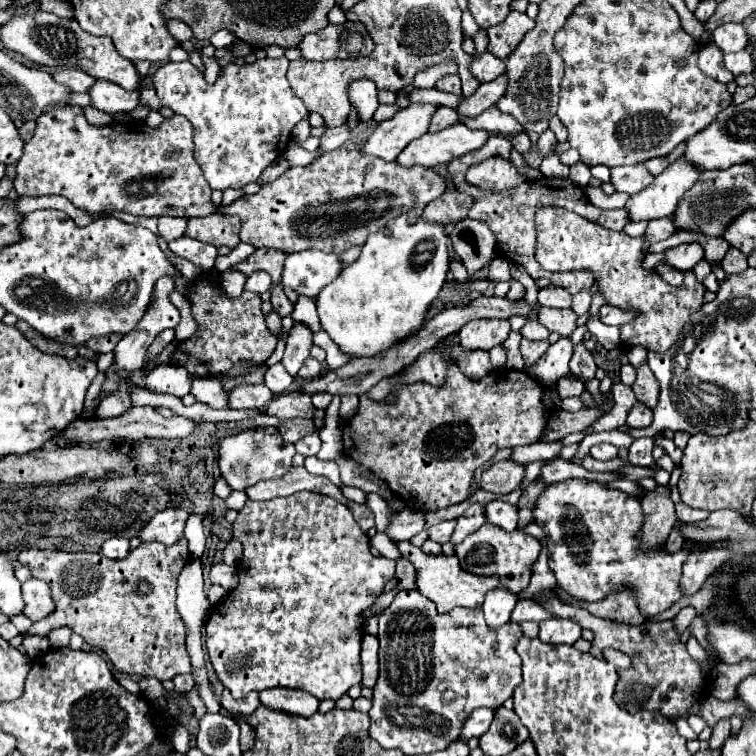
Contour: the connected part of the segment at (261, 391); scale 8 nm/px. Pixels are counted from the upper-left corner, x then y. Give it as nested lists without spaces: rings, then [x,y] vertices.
[[[259,382],[259,384],[239,384],[229,394],[229,406],[235,410],[249,410],[249,408],[265,408],[271,402],[273,394],[271,390]]]

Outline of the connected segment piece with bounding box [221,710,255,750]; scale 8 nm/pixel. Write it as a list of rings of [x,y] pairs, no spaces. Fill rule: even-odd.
[[[221,710],[221,714],[233,718],[233,720],[239,724],[239,728],[241,728],[241,748],[243,748],[243,750],[249,750],[249,748],[253,746],[253,740],[255,740],[255,730],[253,730],[253,726],[247,724],[247,722],[241,718],[241,714],[227,712],[227,710]]]

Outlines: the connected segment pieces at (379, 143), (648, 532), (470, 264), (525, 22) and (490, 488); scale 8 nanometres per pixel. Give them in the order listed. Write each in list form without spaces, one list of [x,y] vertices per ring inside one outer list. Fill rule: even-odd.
[[[409,104],[391,120],[379,122],[361,152],[365,156],[377,156],[381,160],[393,162],[411,140],[427,132],[433,108],[433,104]]]
[[[669,484],[647,492],[645,498],[641,498],[641,506],[645,512],[645,540],[649,540],[649,544],[667,540],[669,530],[677,520]]]
[[[465,218],[457,222],[455,230],[451,232],[451,242],[463,266],[467,268],[469,278],[473,278],[497,254],[493,232],[489,232],[487,224],[479,220]]]
[[[509,12],[509,16],[487,30],[489,36],[489,52],[501,60],[505,60],[523,40],[523,36],[535,26],[535,20],[531,20],[527,14],[521,12]]]
[[[501,460],[491,464],[481,478],[481,486],[487,492],[495,492],[495,494],[509,494],[515,488],[519,488],[519,484],[525,478],[525,464],[517,464],[515,460]]]

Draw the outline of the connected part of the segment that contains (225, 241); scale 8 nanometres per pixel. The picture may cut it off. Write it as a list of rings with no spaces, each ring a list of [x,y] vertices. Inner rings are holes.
[[[205,216],[205,218],[189,218],[187,236],[197,238],[201,242],[213,246],[229,246],[235,248],[239,244],[239,228],[241,220],[235,216]]]

